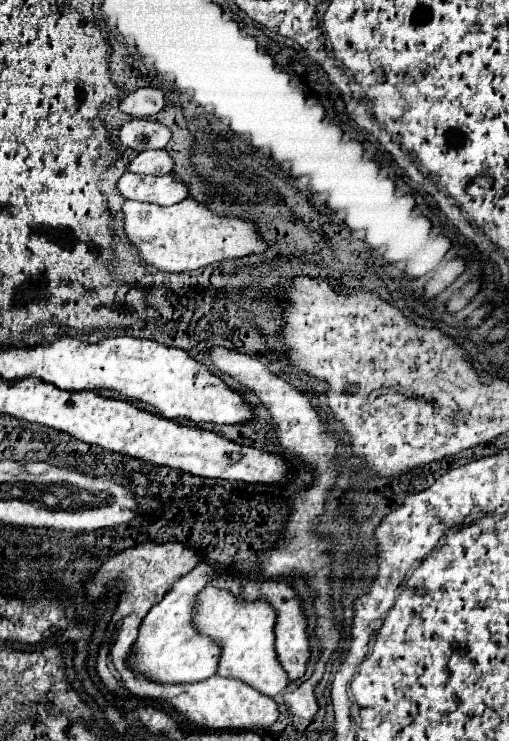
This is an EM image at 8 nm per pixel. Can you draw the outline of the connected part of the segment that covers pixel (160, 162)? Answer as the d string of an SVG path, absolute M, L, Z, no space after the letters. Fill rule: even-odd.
M145 150L139 152L127 166L129 172L137 176L165 176L173 168L173 160L165 150Z

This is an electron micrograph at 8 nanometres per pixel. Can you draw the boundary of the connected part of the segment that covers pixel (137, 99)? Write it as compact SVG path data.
M137 88L135 92L127 94L121 104L119 110L135 116L135 118L145 118L145 116L153 116L157 114L161 108L165 106L163 100L163 92L157 88Z

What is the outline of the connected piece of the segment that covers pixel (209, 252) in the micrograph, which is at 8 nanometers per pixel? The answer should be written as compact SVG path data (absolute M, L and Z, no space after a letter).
M191 198L167 208L125 200L121 214L129 244L139 252L141 262L165 272L197 270L227 258L241 258L253 252L259 254L267 248L255 234L253 224L237 218L219 218Z

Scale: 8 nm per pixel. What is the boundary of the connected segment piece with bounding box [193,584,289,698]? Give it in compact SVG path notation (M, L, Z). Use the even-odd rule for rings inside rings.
M209 584L207 588L203 588L203 592L197 594L193 614L193 628L197 628L197 632L209 636L221 646L219 666L215 674L241 680L243 684L249 684L251 688L257 688L257 692L271 698L277 696L289 684L285 670L277 662L273 634L275 610L267 602L239 602L233 594L217 590Z

